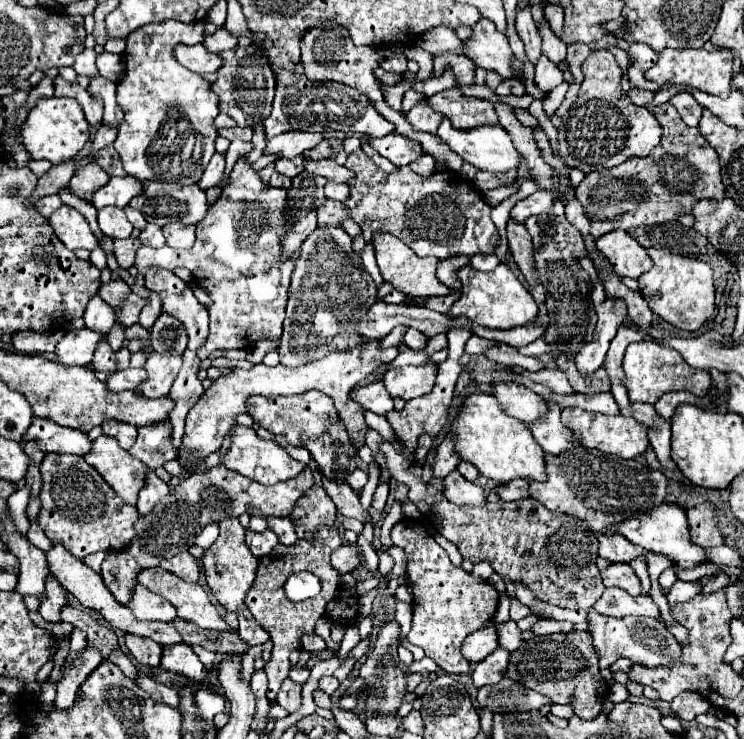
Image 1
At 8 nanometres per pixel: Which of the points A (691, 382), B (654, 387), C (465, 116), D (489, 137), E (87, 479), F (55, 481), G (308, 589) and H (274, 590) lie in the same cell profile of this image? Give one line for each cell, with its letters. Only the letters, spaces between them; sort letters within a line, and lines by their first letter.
A B
C
D
E F
G
H

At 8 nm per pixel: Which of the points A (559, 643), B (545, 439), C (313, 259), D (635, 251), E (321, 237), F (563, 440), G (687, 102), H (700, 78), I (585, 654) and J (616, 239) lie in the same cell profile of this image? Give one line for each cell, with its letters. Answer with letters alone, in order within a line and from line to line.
A I
B F
C E
D J
G
H

